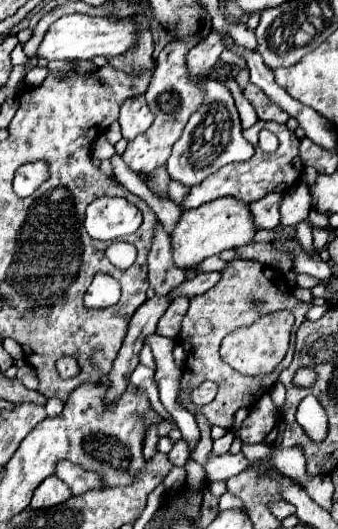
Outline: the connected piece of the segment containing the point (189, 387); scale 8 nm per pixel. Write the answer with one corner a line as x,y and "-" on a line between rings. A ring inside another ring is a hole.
242,259
228,261
226,267
222,269
222,279
212,289
208,289
204,295
190,297
190,307
182,319
182,327
180,327
180,335
178,335
178,341
182,341
182,347
186,351
186,373
182,377
188,377
186,381
180,383
180,403
188,411
192,414
202,411
208,417
210,425
220,425
224,429
232,429
236,409
254,407
256,399
272,389
266,385
274,385
278,381
280,371
272,371
272,373
260,375
260,377
246,377
246,375
238,373
236,369
232,369
220,357
218,349
220,349
220,341
226,335
230,335
232,331
236,331
240,327
248,327
248,325
256,323
260,317
276,313
280,309
292,311
296,321
306,321
306,313
312,309
312,303
298,301
294,297
294,293
290,291
290,285
280,275
280,271
274,271
272,267
262,265
258,261
242,261
-
202,381
218,383
218,395
212,403
197,408
190,401
190,394
194,387
198,387

